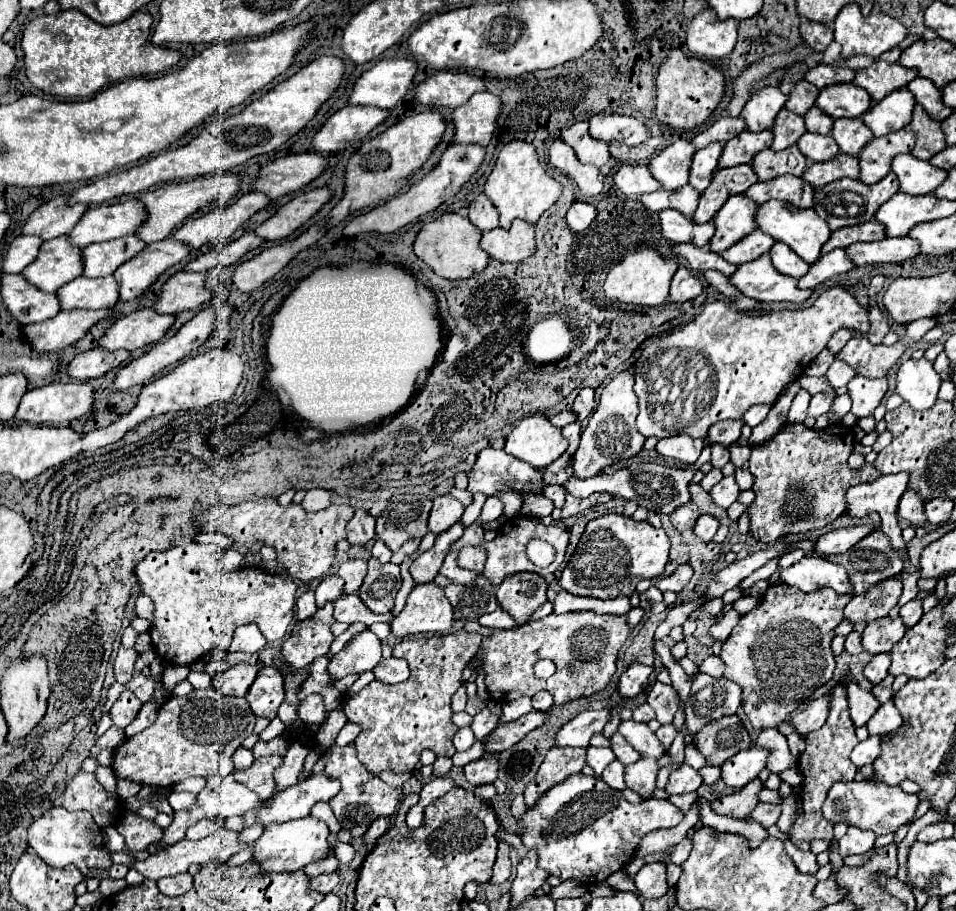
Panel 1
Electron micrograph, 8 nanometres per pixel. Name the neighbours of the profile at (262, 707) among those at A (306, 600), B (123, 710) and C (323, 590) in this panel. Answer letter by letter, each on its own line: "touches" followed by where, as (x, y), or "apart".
A: apart
B: apart
C: apart

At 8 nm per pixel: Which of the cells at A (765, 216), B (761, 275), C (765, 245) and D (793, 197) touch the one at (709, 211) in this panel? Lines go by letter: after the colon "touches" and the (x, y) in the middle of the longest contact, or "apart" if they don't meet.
A: apart
B: apart
C: apart
D: touches (750, 186)

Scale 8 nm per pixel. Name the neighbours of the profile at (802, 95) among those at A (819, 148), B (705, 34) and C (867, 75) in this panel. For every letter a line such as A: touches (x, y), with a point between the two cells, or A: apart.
A: apart
B: apart
C: apart

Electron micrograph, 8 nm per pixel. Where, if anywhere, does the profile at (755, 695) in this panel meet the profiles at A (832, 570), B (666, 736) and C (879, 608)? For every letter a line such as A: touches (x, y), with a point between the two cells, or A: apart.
A: touches (814, 589)
B: apart
C: touches (845, 607)

